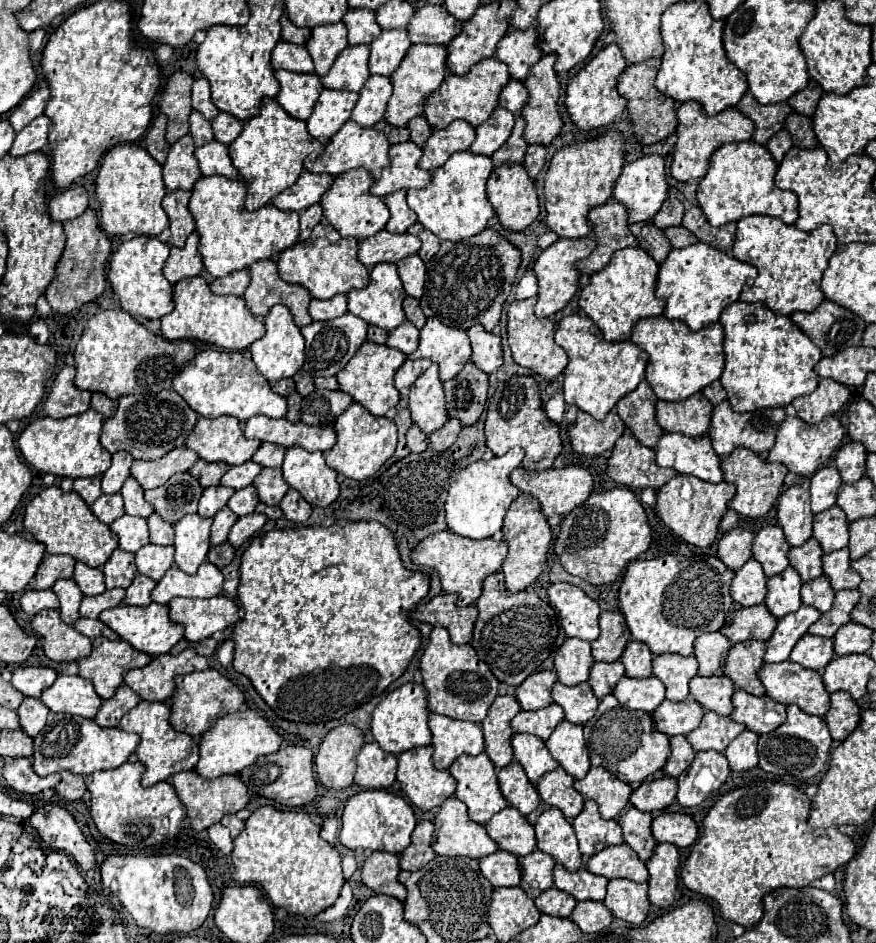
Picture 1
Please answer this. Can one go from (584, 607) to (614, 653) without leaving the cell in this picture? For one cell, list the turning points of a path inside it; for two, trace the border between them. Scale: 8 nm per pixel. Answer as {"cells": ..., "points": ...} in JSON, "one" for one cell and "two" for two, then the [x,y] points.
{"cells":"two","points":[[591,643],[594,642],[594,640],[597,640],[598,636],[600,635],[600,627],[598,626],[598,616],[602,612]]}

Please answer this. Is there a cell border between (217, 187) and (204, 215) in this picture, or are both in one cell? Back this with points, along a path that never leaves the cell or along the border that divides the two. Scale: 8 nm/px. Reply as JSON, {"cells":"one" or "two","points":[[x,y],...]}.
{"cells":"one","points":[[212,202]]}

